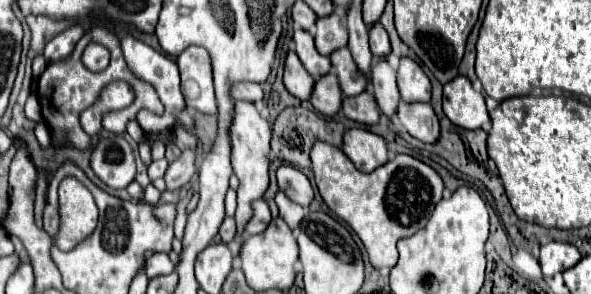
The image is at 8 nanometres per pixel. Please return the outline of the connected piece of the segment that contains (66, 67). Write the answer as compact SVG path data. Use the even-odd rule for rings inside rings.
M102 27L92 29L90 33L84 33L84 35L82 35L82 39L76 43L74 51L72 51L66 59L48 63L46 71L44 71L44 73L40 75L40 79L38 79L38 101L40 101L40 105L42 105L42 117L44 117L44 121L46 121L48 129L50 129L52 145L74 147L74 149L78 149L78 151L90 149L92 139L90 139L90 135L88 135L88 133L82 129L82 125L80 125L80 113L82 113L84 109L88 109L88 107L96 101L96 97L100 95L100 91L102 91L104 85L108 85L108 83L112 83L112 81L118 81L118 79L128 81L128 83L134 87L134 91L136 91L136 101L134 101L130 107L122 109L122 111L112 111L112 113L104 115L102 125L106 127L106 131L116 133L116 135L122 135L122 133L126 133L128 121L134 121L134 119L136 119L136 113L138 113L142 107L162 107L162 103L160 103L160 99L158 99L158 95L156 95L156 91L154 91L154 87L152 87L150 83L144 83L142 79L138 79L136 75L132 75L132 71L128 69L128 65L126 65L126 61L124 61L124 57L122 57L120 43L118 43L116 35L110 35L110 31L106 31L106 29L102 29ZM90 41L102 43L102 45L108 47L108 51L112 53L110 65L108 65L104 71L100 71L100 73L90 73L90 71L82 65L82 61L80 61L80 55L82 55L84 47L86 47Z

